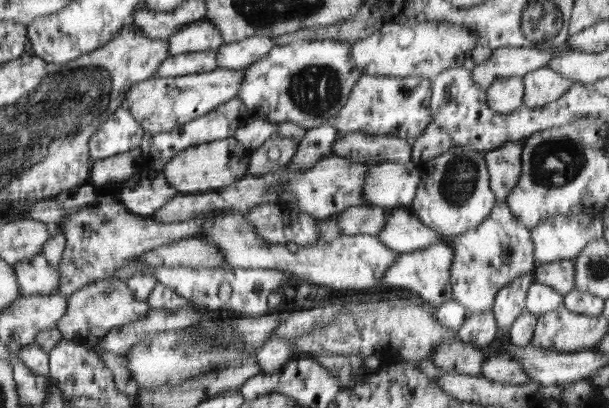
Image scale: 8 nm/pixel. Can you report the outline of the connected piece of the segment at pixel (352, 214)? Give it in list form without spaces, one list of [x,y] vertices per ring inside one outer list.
[[[373,205],[345,208],[337,216],[337,227],[341,235],[369,234],[376,236],[385,228],[387,210]]]

